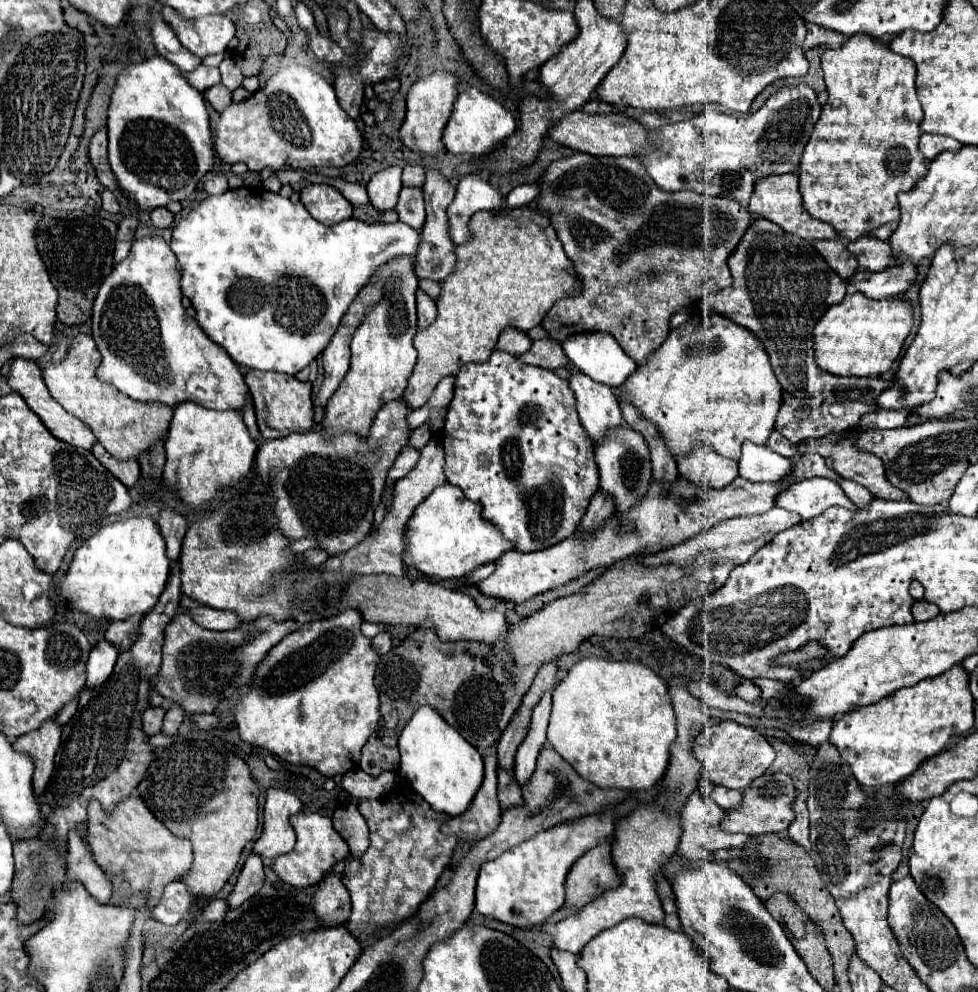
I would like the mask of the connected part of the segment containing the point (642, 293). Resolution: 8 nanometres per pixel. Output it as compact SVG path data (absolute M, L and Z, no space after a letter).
M573 153L567 159L551 163L547 173L539 179L539 187L541 187L541 193L537 197L537 207L547 211L547 213L551 211L551 215L553 215L551 223L553 223L553 227L555 227L555 231L557 231L557 235L559 235L563 247L565 247L565 253L571 257L571 261L575 265L575 271L583 277L583 291L575 297L557 301L549 309L549 313L545 315L541 325L549 331L549 337L555 339L555 341L565 341L569 335L583 333L583 331L611 333L619 341L623 351L631 359L635 359L639 365L647 359L649 353L653 353L667 339L671 315L681 311L683 307L687 307L691 303L691 293L699 293L699 299L701 299L705 295L705 287L707 287L707 295L709 295L709 293L719 293L721 289L725 289L733 283L729 267L727 267L727 259L729 259L731 251L735 251L735 247L739 245L739 239L743 237L743 231L747 231L747 227L751 227L751 223L755 221L755 217L743 205L735 203L735 199L727 199L723 195L717 195L717 197L699 195L695 191L675 191L675 193L671 193L671 191L659 189L655 185L655 181L647 175L643 163L637 157L593 157L593 155L585 155L585 153Z

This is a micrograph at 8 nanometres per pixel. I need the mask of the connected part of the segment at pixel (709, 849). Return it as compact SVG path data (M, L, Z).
M698 789L695 790L689 797L689 801L687 801L687 807L683 807L683 835L681 835L681 841L679 841L677 855L687 859L687 861L701 861L701 863L705 863L705 861L713 859L713 851L715 849L743 847L745 843L749 843L751 841L749 835L741 835L741 833L729 835L729 833L723 833L719 829L723 813L725 811L721 807L717 807L708 797L701 797Z

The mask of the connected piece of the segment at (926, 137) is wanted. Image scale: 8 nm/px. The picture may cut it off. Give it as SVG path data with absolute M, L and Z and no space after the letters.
M923 133L919 139L919 151L925 155L927 161L935 159L943 151L959 151L961 145L955 143L955 139L947 139L947 135L931 135Z

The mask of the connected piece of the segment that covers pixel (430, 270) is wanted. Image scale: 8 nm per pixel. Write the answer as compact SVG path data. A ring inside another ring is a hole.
M429 169L425 185L423 185L423 193L425 193L427 219L425 219L425 225L421 229L423 243L419 243L419 255L415 257L415 275L419 281L431 279L431 281L443 283L443 279L447 279L447 275L451 275L451 271L455 269L455 243L451 239L449 223L447 223L447 207L453 201L455 185L449 179L445 179L439 171Z

